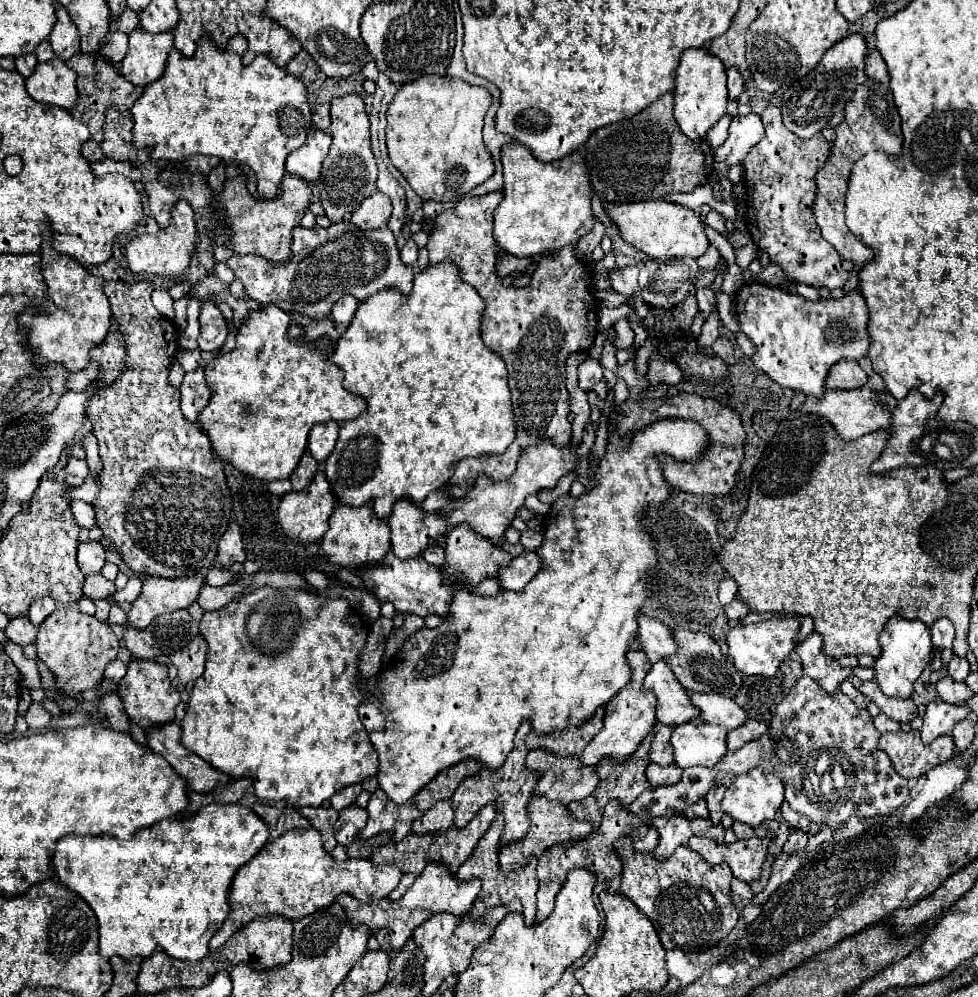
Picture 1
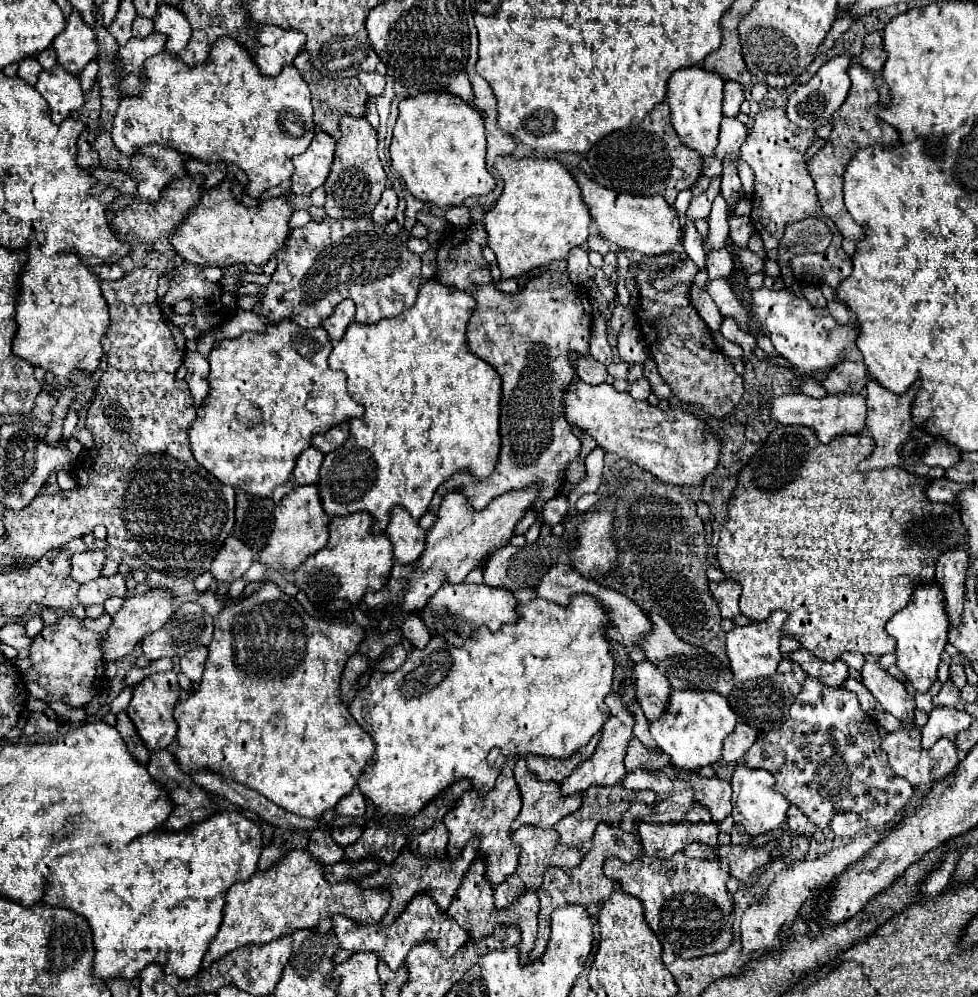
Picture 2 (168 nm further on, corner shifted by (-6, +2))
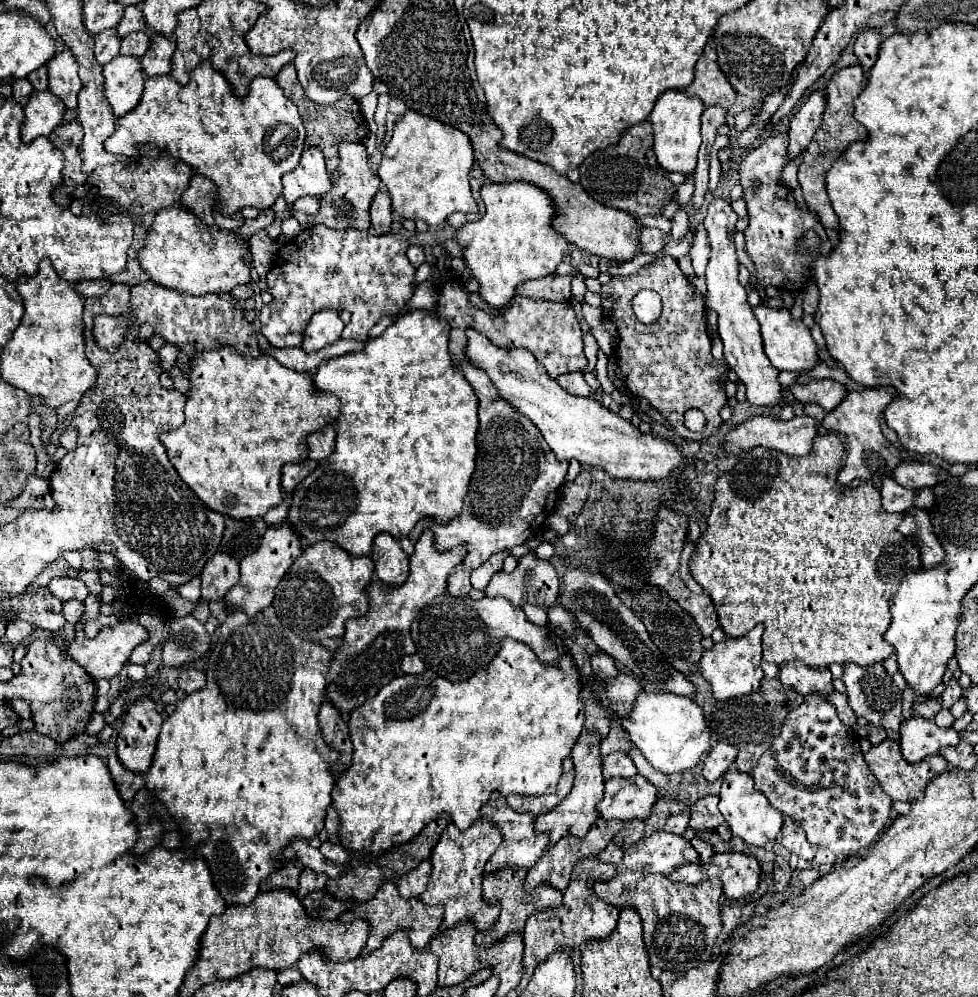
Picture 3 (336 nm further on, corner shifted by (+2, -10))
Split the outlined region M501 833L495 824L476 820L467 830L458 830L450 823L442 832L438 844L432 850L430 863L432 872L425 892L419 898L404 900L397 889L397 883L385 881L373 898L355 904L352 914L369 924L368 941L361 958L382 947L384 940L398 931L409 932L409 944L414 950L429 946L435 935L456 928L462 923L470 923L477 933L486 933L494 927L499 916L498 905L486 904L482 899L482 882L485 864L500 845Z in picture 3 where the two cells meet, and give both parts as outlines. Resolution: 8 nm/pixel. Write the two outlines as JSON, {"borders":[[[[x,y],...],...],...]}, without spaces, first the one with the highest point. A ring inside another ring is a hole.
{"borders":[[[[480,819],[467,830],[458,830],[454,823],[450,823],[442,832],[429,858],[432,863],[432,872],[427,888],[419,899],[425,906],[443,908],[442,924],[435,935],[447,932],[462,923],[470,923],[477,933],[486,933],[494,927],[498,920],[499,907],[486,904],[482,899],[482,882],[485,864],[500,845],[500,841],[501,833],[497,826]]],[[[385,881],[382,888],[376,892],[373,898],[363,903],[355,904],[354,909],[351,911],[357,919],[365,920],[369,924],[368,941],[362,948],[362,952],[360,952],[361,958],[365,958],[370,952],[382,947],[384,940],[387,940],[398,931],[409,932],[409,944],[412,944],[414,950],[426,949],[433,937],[435,937],[438,927],[442,924],[443,916],[443,908],[441,907],[425,906],[419,898],[411,898],[408,901],[401,898],[397,883],[391,881]]]]}

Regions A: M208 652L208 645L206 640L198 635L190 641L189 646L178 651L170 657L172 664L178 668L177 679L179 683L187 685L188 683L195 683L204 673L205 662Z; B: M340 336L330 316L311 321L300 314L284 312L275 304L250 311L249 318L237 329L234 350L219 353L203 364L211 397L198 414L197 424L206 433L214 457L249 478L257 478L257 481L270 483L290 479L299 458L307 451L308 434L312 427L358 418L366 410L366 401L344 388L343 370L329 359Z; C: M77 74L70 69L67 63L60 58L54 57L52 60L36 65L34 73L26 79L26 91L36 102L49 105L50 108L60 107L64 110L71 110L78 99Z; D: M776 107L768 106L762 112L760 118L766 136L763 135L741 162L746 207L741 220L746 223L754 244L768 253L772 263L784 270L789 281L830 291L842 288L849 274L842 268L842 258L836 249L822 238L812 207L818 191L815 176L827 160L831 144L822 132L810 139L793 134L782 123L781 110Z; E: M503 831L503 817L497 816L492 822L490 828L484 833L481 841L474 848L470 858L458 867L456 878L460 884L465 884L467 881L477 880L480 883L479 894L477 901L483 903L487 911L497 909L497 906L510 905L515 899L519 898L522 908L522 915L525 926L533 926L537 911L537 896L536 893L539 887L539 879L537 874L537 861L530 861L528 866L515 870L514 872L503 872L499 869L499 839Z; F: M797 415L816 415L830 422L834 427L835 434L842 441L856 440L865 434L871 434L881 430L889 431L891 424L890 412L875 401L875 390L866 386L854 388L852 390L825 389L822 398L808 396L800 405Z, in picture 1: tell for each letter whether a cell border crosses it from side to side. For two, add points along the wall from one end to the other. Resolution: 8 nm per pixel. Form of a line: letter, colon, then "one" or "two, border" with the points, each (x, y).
A: one
B: one
C: one
D: one
E: one
F: one

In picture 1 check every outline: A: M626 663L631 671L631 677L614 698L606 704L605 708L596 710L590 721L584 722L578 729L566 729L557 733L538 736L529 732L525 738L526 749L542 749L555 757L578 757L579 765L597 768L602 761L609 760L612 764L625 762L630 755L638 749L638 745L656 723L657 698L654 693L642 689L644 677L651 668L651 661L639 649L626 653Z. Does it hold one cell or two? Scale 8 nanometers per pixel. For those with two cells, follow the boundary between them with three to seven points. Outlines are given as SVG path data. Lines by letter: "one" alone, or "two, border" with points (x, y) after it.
A: two, border (604, 708), (601, 727), (579, 756)

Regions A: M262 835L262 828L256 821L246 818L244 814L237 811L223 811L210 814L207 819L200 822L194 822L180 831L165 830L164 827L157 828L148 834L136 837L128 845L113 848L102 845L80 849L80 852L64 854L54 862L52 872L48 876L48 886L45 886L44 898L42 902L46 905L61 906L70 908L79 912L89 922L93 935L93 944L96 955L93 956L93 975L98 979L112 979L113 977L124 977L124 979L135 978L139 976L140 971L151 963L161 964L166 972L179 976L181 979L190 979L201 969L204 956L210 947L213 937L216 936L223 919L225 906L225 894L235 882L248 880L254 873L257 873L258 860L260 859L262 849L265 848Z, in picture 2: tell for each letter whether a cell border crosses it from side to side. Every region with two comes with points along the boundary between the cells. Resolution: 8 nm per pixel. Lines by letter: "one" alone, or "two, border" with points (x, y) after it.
A: one

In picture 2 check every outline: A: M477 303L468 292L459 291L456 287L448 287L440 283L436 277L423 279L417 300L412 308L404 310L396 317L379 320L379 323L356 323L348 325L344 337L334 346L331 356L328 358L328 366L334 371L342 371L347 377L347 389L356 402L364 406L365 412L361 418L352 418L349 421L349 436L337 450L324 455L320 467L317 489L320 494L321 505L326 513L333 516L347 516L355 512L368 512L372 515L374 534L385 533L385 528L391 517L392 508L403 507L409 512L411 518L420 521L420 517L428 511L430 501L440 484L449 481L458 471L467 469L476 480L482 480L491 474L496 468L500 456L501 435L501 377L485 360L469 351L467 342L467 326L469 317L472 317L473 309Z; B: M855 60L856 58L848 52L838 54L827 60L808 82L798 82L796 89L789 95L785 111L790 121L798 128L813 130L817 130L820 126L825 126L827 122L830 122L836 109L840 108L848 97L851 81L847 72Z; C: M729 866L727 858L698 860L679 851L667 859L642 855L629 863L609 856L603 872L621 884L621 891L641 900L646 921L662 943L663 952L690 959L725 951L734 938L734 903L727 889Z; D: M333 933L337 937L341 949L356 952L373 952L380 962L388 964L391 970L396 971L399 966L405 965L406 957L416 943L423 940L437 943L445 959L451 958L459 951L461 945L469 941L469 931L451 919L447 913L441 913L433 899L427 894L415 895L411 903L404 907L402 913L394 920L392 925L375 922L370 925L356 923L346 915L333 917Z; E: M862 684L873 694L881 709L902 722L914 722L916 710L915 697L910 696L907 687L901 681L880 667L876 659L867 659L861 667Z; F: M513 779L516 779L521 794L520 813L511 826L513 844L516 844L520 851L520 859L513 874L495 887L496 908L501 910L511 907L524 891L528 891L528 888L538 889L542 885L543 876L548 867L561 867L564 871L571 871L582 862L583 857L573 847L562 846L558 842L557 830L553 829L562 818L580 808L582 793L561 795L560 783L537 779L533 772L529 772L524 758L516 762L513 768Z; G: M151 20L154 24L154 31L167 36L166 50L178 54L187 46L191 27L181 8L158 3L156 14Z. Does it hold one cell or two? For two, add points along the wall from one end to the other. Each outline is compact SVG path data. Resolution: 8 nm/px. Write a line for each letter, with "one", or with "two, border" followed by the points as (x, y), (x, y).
A: one
B: one
C: one
D: one
E: one
F: two, border (552, 828), (545, 829), (539, 826), (523, 825), (512, 832)
G: one

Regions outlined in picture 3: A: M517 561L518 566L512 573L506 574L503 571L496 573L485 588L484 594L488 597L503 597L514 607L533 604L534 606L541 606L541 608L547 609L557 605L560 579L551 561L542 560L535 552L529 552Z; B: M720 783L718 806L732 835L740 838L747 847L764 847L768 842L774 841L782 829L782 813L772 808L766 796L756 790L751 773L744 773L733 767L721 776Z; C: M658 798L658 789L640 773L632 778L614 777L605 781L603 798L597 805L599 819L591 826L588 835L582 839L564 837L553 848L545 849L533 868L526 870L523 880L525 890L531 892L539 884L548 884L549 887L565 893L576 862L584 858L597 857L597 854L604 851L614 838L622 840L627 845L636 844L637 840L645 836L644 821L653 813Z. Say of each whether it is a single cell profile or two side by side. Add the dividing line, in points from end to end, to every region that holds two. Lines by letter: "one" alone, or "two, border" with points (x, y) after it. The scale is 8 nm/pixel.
A: one
B: one
C: two, border (599, 819), (625, 821), (636, 818), (643, 821)

